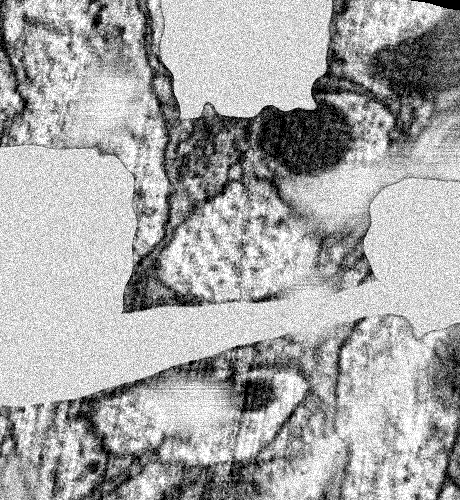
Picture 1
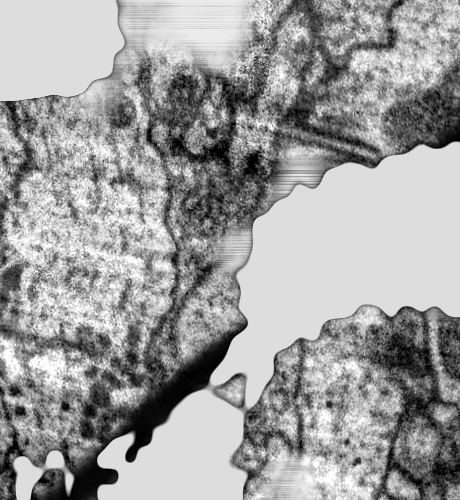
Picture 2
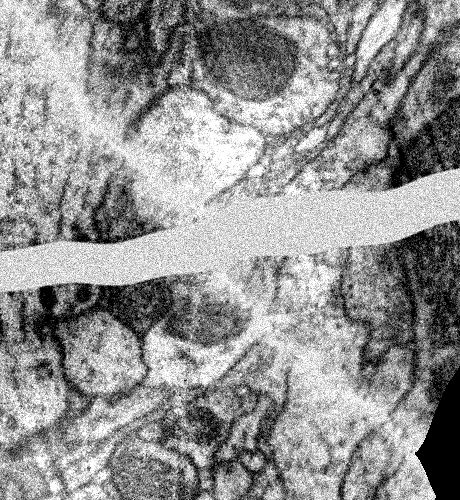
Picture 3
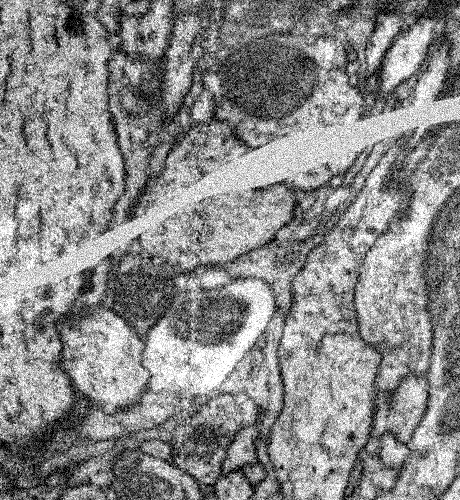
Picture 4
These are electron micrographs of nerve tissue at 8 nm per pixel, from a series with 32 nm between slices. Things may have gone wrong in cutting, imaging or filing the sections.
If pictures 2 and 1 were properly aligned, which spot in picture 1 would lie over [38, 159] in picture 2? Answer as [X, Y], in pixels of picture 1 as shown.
[36, 110]

